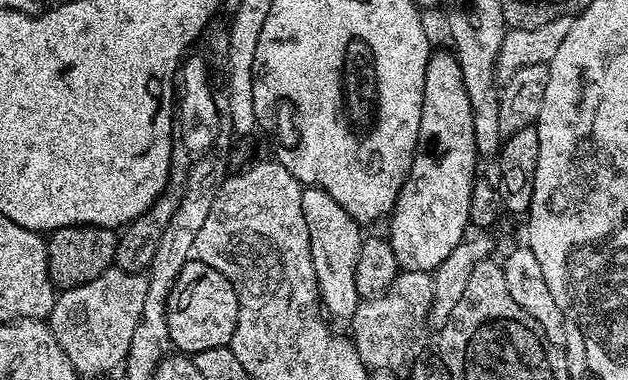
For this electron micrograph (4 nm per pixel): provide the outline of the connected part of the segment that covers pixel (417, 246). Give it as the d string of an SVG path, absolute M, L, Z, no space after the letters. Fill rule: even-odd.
M434 51L427 62L427 74L423 82L423 114L419 122L417 155L414 156L411 162L411 170L403 182L403 190L399 190L399 198L395 202L393 211L387 220L387 225L389 224L387 239L391 250L395 250L395 258L397 259L398 265L400 265L404 271L432 273L443 262L443 258L447 258L447 254L451 254L451 250L455 250L455 246L459 246L462 240L466 239L467 231L465 232L465 228L468 229L470 227L469 207L471 206L471 186L475 179L475 173L473 173L473 171L477 168L477 160L479 161L479 153L475 146L475 126L473 125L473 115L471 114L471 98L467 98L467 86L463 86L463 70L459 70L459 62L452 51Z

